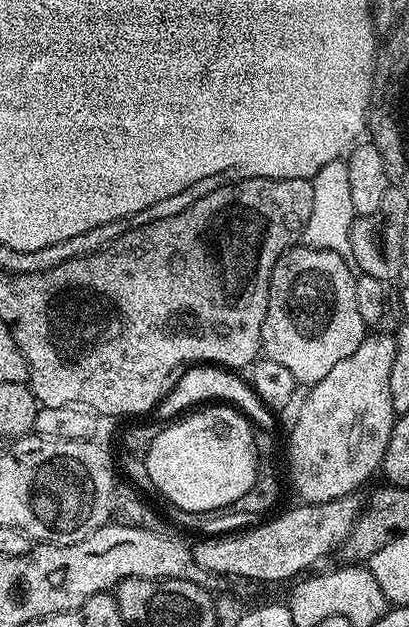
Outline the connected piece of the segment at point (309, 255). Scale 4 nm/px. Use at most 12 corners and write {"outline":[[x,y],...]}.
{"outline":[[298,244],[275,264],[264,357],[313,386],[367,337],[355,270]]}

